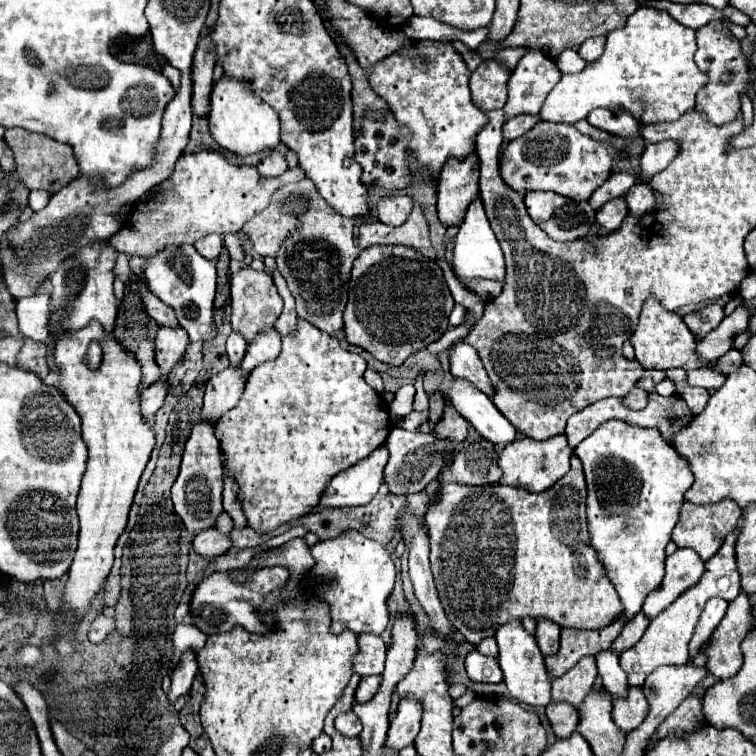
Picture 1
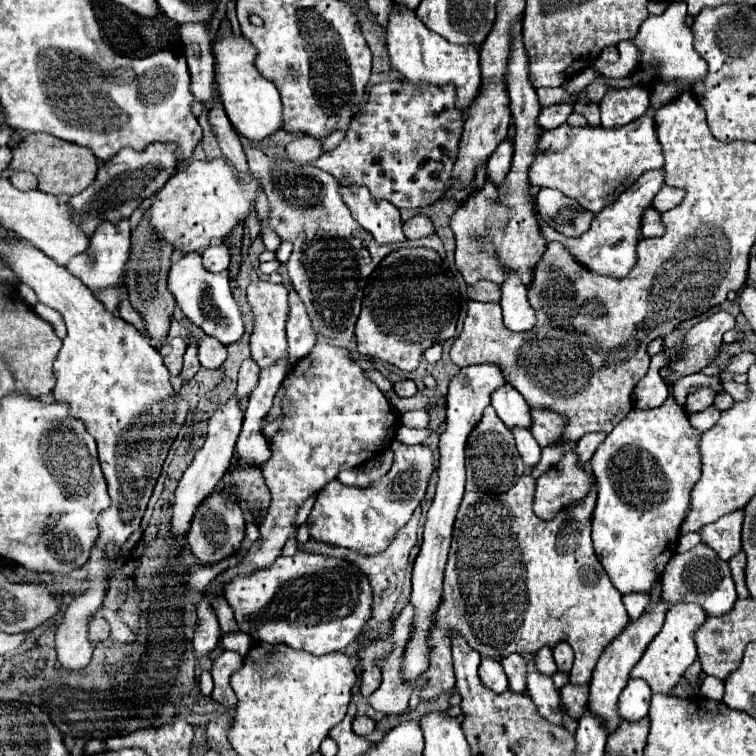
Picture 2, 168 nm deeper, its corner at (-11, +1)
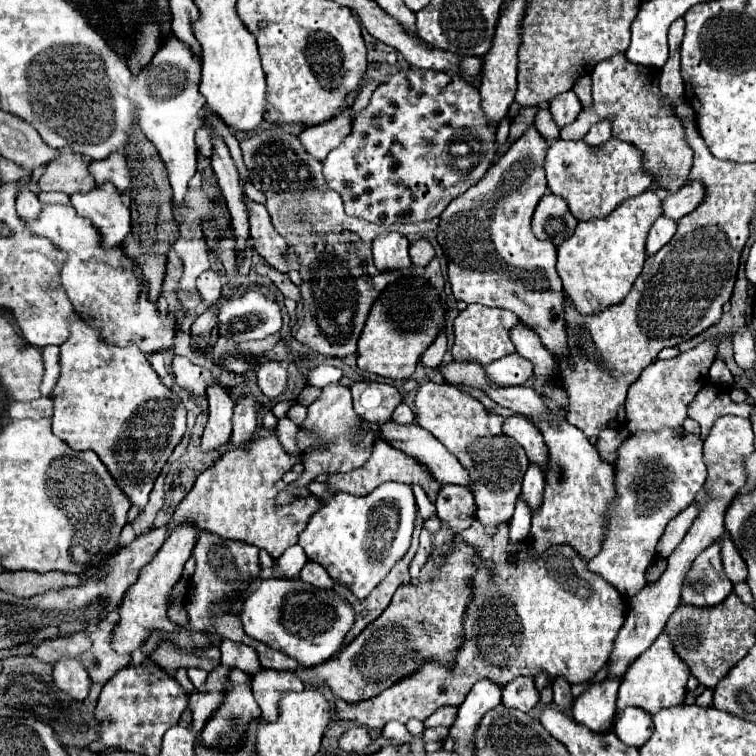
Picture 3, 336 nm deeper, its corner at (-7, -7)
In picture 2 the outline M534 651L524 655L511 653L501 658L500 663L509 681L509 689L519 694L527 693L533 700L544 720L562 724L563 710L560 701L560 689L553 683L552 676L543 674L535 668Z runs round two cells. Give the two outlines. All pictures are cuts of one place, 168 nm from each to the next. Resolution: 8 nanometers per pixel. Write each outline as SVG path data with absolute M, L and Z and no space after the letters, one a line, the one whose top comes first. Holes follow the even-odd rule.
M534 651L524 653L526 693L533 700L544 720L561 725L564 715L561 708L560 689L557 689L553 683L552 676L543 674L535 668L535 658L537 654Z
M511 653L501 658L500 663L509 681L509 689L519 694L526 693L524 655Z

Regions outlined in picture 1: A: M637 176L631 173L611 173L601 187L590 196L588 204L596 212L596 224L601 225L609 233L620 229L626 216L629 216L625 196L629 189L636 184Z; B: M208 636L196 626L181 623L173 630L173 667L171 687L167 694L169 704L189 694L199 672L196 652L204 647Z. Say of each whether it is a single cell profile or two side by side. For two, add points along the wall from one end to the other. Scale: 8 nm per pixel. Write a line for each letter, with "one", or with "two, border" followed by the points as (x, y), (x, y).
A: two, border (624, 198), (612, 198), (596, 212)
B: two, border (195, 652), (192, 650), (185, 651), (179, 657), (174, 667)

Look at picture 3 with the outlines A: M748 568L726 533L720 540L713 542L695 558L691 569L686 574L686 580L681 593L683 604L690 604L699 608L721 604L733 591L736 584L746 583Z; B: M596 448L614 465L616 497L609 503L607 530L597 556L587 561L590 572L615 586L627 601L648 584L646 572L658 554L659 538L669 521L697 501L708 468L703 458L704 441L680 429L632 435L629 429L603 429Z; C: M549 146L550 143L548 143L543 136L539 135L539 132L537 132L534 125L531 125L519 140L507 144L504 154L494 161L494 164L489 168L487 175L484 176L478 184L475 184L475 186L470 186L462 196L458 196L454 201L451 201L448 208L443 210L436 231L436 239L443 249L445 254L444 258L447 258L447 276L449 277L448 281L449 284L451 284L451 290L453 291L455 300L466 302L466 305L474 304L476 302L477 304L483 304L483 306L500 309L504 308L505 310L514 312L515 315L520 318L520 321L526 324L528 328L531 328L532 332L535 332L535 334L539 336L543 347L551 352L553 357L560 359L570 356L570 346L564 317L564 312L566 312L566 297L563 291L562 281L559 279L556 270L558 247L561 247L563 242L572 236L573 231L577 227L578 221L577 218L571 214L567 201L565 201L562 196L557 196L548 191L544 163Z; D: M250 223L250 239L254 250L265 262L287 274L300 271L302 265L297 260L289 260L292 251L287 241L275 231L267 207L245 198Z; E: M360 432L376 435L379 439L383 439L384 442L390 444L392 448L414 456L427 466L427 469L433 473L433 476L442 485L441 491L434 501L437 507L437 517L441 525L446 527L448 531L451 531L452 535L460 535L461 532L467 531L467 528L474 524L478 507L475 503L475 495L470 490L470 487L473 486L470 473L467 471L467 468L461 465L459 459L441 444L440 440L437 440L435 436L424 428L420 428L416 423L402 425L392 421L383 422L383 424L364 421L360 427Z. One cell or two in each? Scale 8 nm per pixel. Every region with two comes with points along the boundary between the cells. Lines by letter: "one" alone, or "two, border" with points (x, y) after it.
A: two, border (719, 540), (724, 575), (734, 584)
B: two, border (632, 435), (617, 449), (614, 465)
C: two, border (547, 190), (536, 204), (531, 219), (531, 230), (539, 239), (547, 240), (557, 247)
D: one
E: two, border (442, 485), (453, 483), (469, 487)

